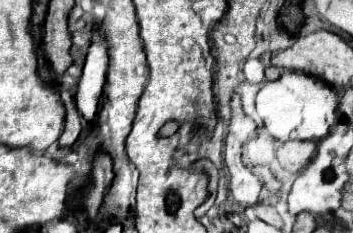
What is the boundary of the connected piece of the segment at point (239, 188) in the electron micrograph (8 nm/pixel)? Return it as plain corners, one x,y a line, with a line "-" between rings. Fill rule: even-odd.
227,141
225,149
225,159
227,159
227,169
231,173
231,195
237,203
243,205
255,205
259,201
259,191
261,191
261,181
257,175
245,169
241,161
241,151
235,145
235,141

